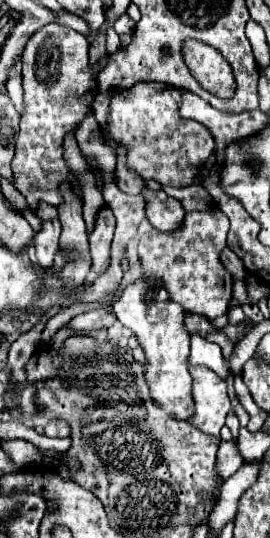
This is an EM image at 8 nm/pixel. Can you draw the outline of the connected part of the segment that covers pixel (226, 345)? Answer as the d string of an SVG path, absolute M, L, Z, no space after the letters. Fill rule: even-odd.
M221 331L208 333L205 339L207 341L213 341L221 347L223 358L225 358L225 366L227 366L227 368L229 368L229 372L231 372L231 364L229 364L229 358L234 348L233 343Z

